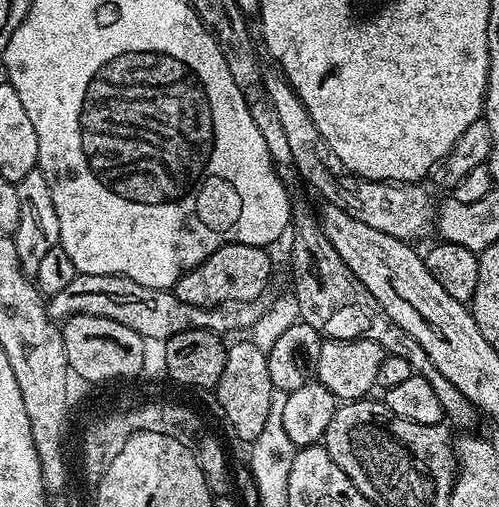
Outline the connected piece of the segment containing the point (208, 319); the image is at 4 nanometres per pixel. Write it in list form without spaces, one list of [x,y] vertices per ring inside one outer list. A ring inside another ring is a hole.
[[[78,274],[75,280],[71,280],[71,284],[67,284],[67,288],[55,292],[48,299],[47,309],[49,317],[54,320],[64,320],[72,314],[103,316],[107,320],[127,324],[127,328],[139,332],[146,340],[164,340],[188,330],[210,330],[212,334],[222,336],[228,335],[228,330],[248,331],[255,324],[255,320],[259,320],[263,306],[257,300],[224,302],[218,306],[183,304],[183,300],[179,300],[179,296],[175,296],[172,289],[147,288],[121,274]]]

